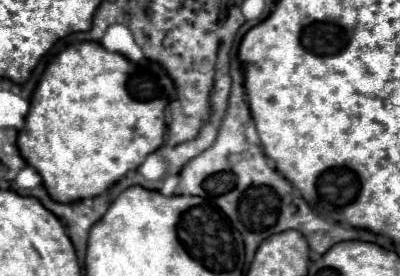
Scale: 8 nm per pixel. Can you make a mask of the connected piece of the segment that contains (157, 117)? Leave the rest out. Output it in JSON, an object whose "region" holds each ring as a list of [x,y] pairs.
{"region":[[[84,41],[64,49],[46,69],[32,95],[24,127],[18,131],[18,149],[40,175],[48,195],[60,203],[82,201],[104,193],[112,183],[160,149],[164,141],[164,111],[170,95],[156,93],[158,85],[126,85],[136,65],[120,53],[110,53],[96,41]]]}

